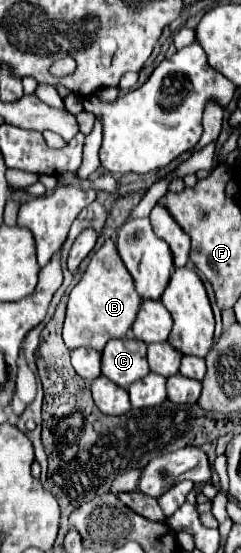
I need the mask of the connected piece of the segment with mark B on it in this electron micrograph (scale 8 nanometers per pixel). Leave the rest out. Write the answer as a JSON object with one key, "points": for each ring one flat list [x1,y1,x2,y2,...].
{"points":[[111,237,91,257,91,263,85,275,69,293,67,317,63,325,65,345,69,349,93,347,95,351,103,351,109,339,123,339,127,335,139,311,139,303,141,303,141,297,133,289,133,279,129,277,129,271,125,269,125,263,117,253,115,237]]}

